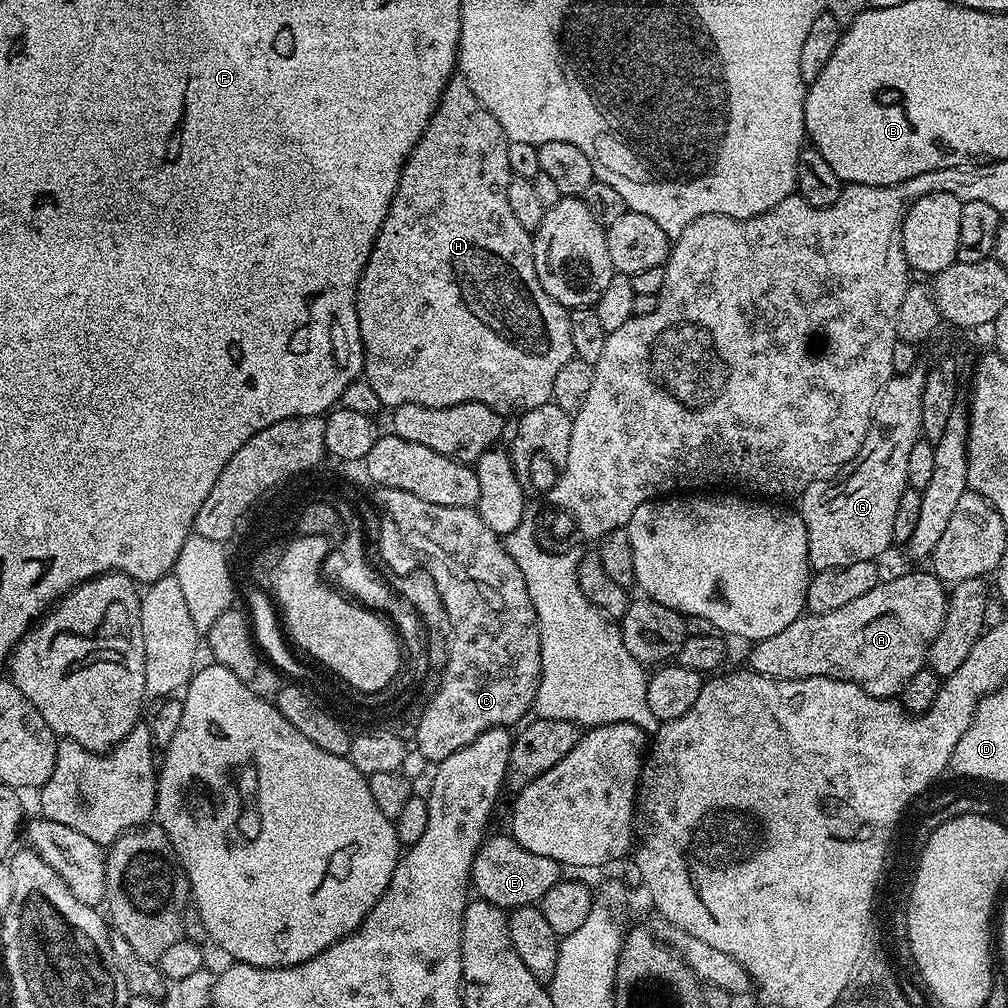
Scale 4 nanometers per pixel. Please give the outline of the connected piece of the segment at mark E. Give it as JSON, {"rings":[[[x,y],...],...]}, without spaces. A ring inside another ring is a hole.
{"rings":[[[511,835],[496,836],[485,839],[472,863],[470,888],[479,899],[490,902],[494,906],[511,910],[539,905],[540,900],[562,878],[562,865],[554,858],[546,858],[542,854],[530,854],[512,839]]]}

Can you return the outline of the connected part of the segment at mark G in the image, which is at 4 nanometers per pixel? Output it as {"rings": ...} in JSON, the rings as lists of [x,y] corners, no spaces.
{"rings":[[[917,366],[914,370],[910,370],[906,374],[902,374],[901,376],[893,375],[892,380],[890,382],[886,382],[886,386],[882,390],[882,394],[878,398],[878,402],[874,406],[874,414],[872,415],[872,421],[870,422],[870,430],[866,434],[866,442],[862,442],[862,450],[858,450],[858,454],[856,457],[850,461],[847,466],[840,469],[838,475],[831,482],[828,480],[819,480],[818,482],[814,482],[810,486],[806,486],[806,490],[803,494],[798,497],[798,511],[800,513],[800,517],[802,518],[802,522],[806,526],[806,534],[808,535],[808,567],[811,569],[813,573],[825,572],[826,570],[830,570],[831,568],[845,568],[846,566],[854,566],[858,562],[866,562],[867,560],[876,562],[879,561],[879,556],[883,554],[884,551],[887,550],[888,547],[893,547],[894,541],[892,539],[892,531],[894,530],[894,513],[898,511],[898,502],[902,499],[902,494],[904,493],[905,488],[908,487],[908,479],[906,478],[906,461],[908,461],[908,457],[910,455],[910,450],[914,446],[914,442],[918,442],[922,439],[922,433],[920,427],[922,426],[922,390],[924,389],[924,374],[925,369],[923,367]]]}

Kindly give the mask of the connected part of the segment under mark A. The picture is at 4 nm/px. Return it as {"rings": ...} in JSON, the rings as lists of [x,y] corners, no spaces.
{"rings":[[[931,570],[904,572],[893,580],[881,579],[874,586],[874,590],[866,590],[862,598],[854,598],[854,602],[849,602],[838,610],[830,610],[826,614],[802,614],[794,622],[790,622],[786,630],[781,630],[765,640],[755,641],[751,645],[752,653],[748,656],[752,663],[749,664],[751,671],[766,678],[783,680],[825,676],[854,682],[872,696],[899,697],[910,678],[914,678],[918,670],[926,667],[928,648],[934,638],[938,638],[942,622],[948,613],[948,599],[945,581],[938,579]]]}

